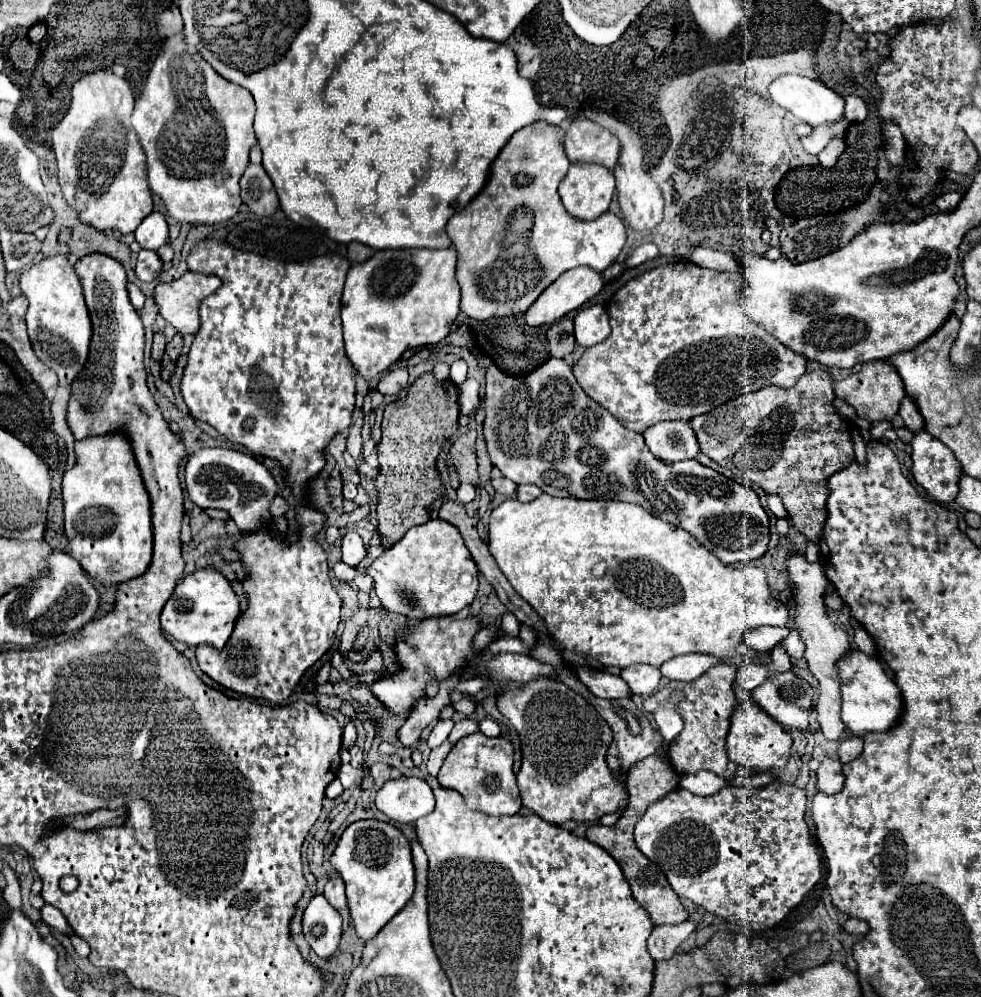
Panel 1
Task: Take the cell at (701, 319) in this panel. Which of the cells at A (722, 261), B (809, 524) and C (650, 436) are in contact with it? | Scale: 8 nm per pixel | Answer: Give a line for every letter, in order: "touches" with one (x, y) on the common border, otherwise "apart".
A: touches (712, 269)
B: touches (745, 394)
C: touches (665, 420)

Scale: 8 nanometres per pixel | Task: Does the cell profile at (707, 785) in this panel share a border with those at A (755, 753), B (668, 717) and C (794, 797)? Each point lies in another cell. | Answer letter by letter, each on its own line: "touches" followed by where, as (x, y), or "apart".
A: apart
B: apart
C: touches (701, 795)

